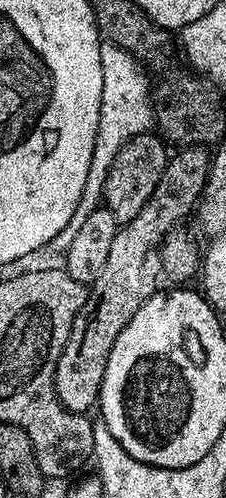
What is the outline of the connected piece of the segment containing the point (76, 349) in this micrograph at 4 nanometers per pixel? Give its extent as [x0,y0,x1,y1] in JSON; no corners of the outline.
[56,145,210,413]

